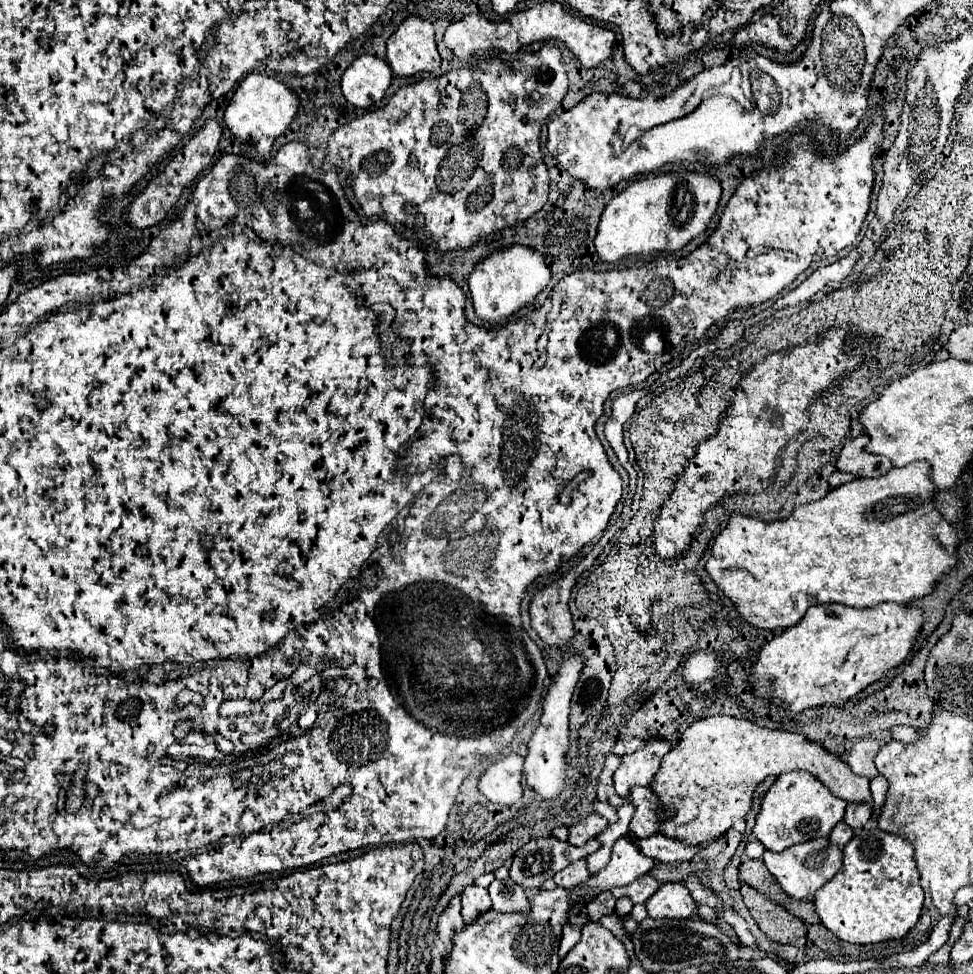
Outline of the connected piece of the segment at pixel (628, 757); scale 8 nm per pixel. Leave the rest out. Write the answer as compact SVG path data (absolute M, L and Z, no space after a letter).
M650 734L642 748L632 754L624 754L620 768L614 772L614 788L622 798L628 798L630 788L650 786L650 778L658 772L660 760L670 752L670 742L660 740L656 734Z

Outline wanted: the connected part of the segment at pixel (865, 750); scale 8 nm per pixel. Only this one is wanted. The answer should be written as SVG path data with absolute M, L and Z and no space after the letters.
M864 738L864 740L858 740L854 744L854 748L850 750L848 754L848 766L854 774L860 774L860 776L866 776L868 780L872 780L874 776L878 776L878 770L874 766L874 756L880 748L880 742L874 740L874 738Z

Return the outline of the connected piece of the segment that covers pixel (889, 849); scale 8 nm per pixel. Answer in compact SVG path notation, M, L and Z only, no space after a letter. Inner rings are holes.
M862 828L854 832L852 840L844 846L842 854L844 854L842 870L814 894L816 914L820 916L822 924L834 936L850 944L878 944L886 940L904 938L916 926L924 902L924 890L918 884L920 874L916 870L914 852L910 844L902 836L888 834L880 828L872 828L872 830Z

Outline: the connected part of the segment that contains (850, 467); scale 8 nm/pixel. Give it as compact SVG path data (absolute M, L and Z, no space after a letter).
M860 434L852 442L848 442L840 450L840 454L836 458L836 470L854 474L856 478L878 478L878 476L884 476L892 468L890 460L884 458L884 456L876 456L876 454L864 452L866 444L868 444L868 436L866 434Z

